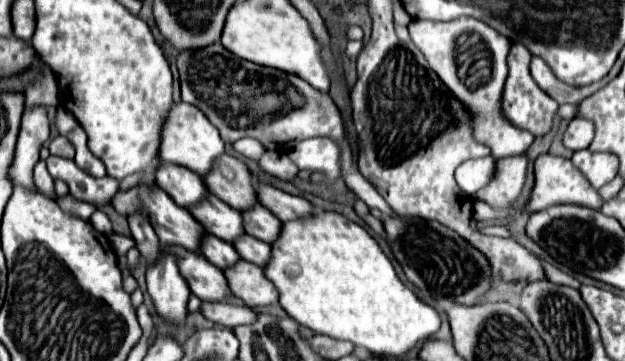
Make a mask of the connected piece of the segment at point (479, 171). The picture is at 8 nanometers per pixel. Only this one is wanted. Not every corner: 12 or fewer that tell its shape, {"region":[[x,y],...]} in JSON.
{"region":[[491,156],[467,160],[455,170],[459,188],[471,196],[493,178]]}

